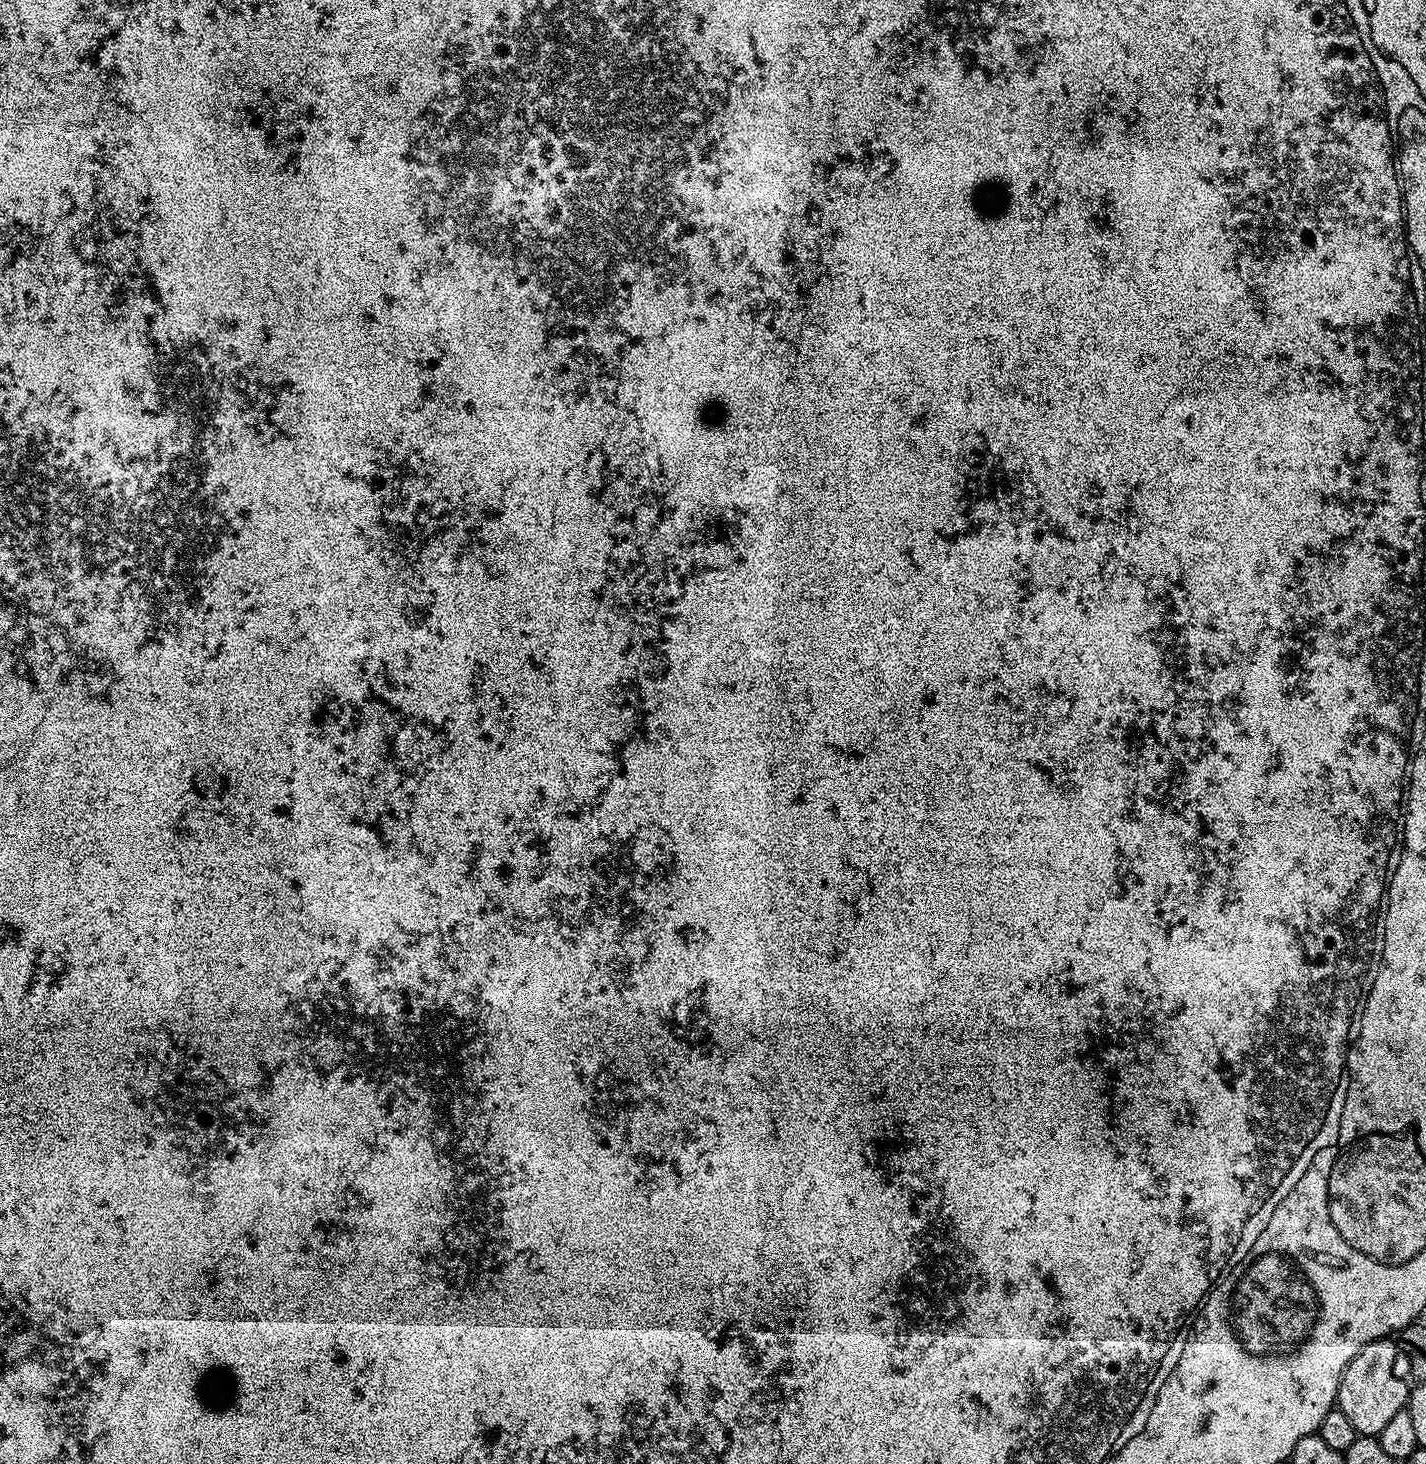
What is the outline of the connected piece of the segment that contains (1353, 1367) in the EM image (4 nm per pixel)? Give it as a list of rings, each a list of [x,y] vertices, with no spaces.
[[[1385,1338],[1367,1344],[1367,1346],[1348,1363],[1340,1379],[1335,1407],[1340,1408],[1342,1414],[1346,1414],[1346,1418],[1350,1418],[1350,1422],[1354,1425],[1354,1430],[1359,1435],[1379,1437],[1380,1431],[1390,1422],[1390,1418],[1394,1418],[1394,1414],[1405,1411],[1410,1395],[1410,1384],[1404,1376],[1405,1381],[1396,1373],[1396,1352],[1398,1356],[1398,1348],[1396,1344],[1395,1348],[1395,1346],[1391,1344],[1392,1342],[1391,1339]]]

